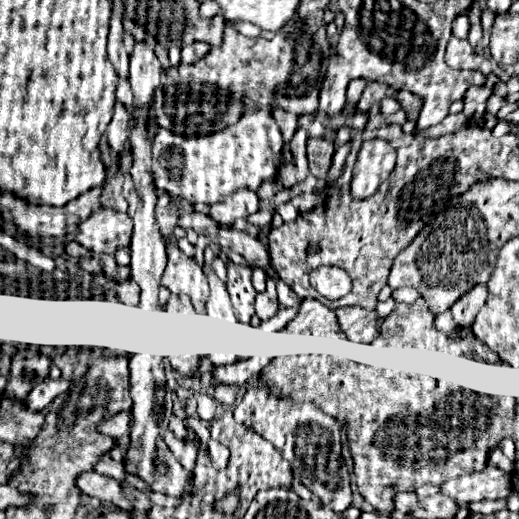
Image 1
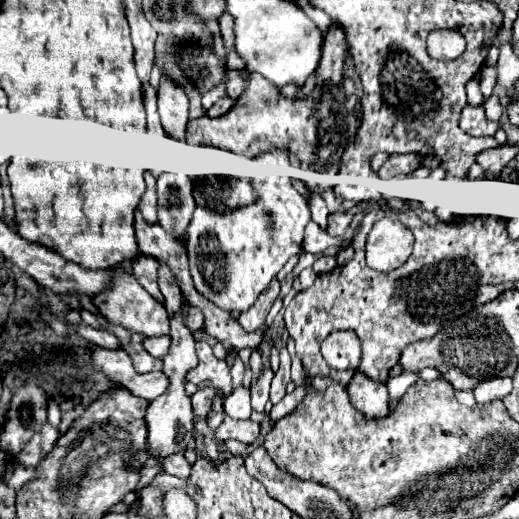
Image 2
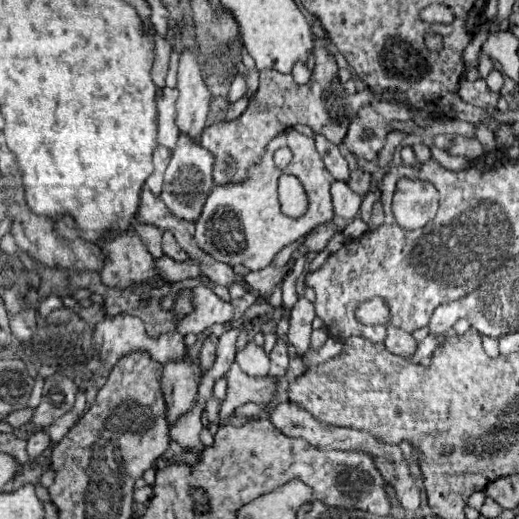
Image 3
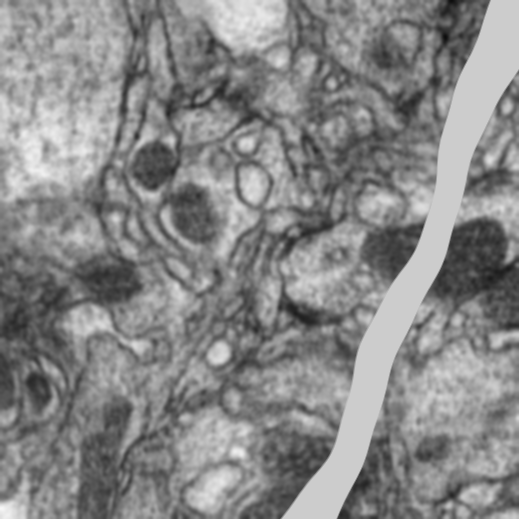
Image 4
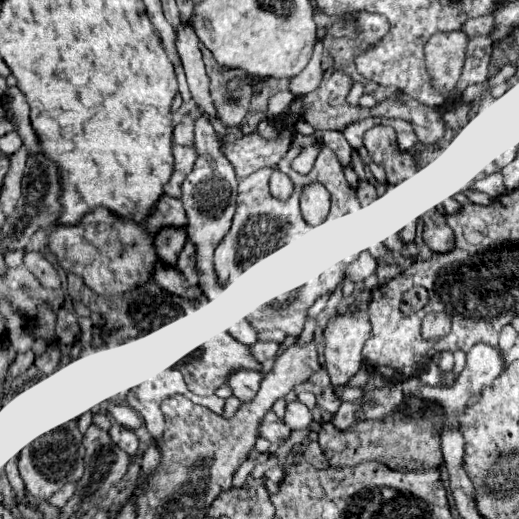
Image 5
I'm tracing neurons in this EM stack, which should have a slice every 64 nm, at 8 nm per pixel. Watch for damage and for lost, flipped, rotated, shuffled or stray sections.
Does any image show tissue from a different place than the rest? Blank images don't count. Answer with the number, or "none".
none

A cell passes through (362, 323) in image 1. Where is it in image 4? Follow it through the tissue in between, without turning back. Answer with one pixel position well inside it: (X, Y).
(365, 316)

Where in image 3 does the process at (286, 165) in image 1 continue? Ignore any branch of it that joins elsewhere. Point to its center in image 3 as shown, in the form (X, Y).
(347, 205)

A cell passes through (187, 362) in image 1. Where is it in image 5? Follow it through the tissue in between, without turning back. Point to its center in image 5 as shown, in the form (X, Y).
(243, 382)

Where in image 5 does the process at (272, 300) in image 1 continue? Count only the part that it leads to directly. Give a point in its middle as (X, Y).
(346, 334)

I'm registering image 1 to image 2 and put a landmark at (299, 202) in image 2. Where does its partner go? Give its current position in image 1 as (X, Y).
(275, 121)

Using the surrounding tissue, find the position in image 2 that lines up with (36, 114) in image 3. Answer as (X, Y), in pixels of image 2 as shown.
(39, 96)

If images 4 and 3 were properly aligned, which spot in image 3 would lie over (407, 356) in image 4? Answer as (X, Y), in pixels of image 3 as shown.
(412, 360)

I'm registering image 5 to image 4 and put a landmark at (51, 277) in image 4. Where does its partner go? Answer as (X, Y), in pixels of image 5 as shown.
(107, 307)

